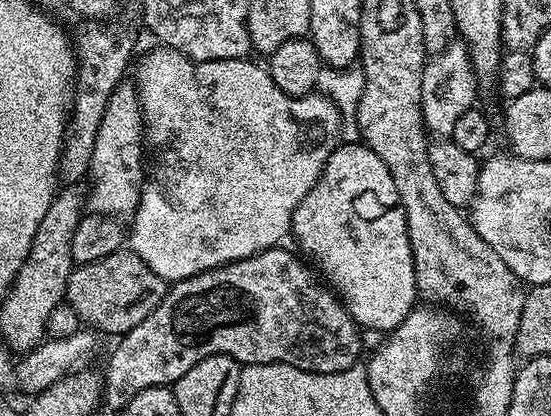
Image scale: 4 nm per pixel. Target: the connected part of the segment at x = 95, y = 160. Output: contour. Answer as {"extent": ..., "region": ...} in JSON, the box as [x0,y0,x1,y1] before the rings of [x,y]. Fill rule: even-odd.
{"extent":[87,85,147,217],"region":[[[122,85],[116,87],[107,101],[107,109],[103,113],[103,121],[99,125],[99,133],[95,137],[95,149],[91,153],[88,178],[93,179],[93,188],[87,195],[87,207],[90,212],[110,217],[132,216],[141,201],[141,184],[147,174],[146,168],[141,167],[141,158],[147,155],[145,141],[145,118],[141,116],[141,100],[138,98],[136,86]]]}

